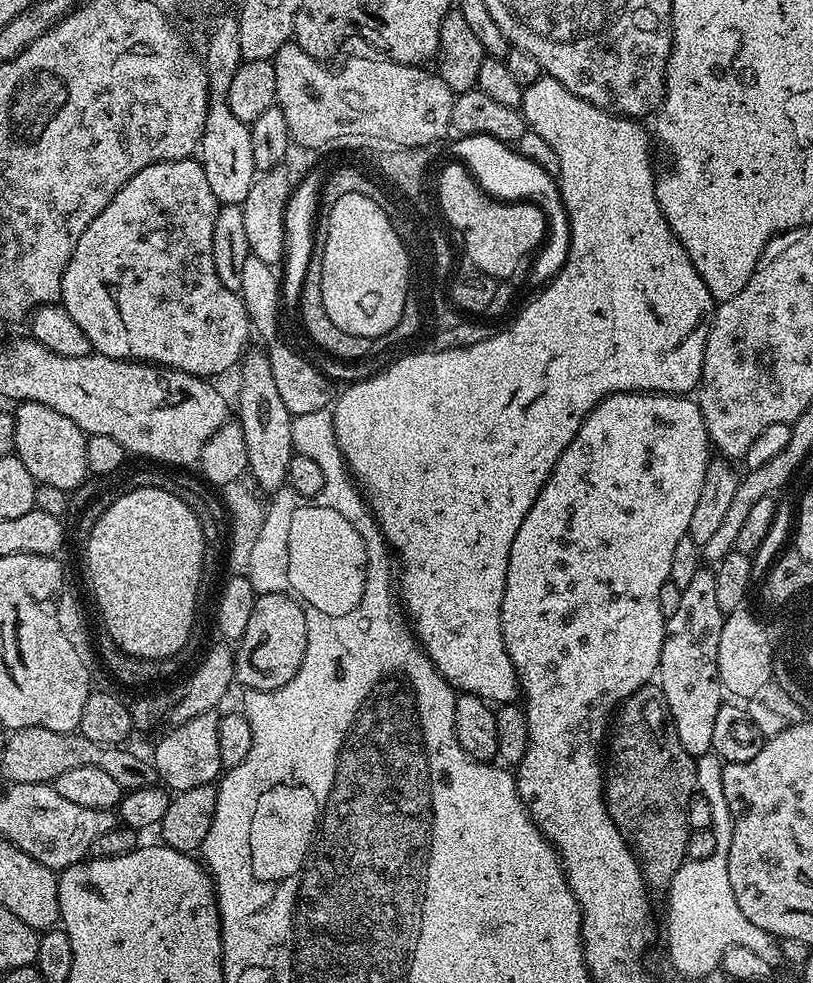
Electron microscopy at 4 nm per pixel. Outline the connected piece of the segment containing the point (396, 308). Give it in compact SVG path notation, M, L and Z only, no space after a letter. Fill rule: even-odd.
M364 193L338 196L326 212L322 306L346 334L379 338L397 331L409 282L408 250L381 208Z

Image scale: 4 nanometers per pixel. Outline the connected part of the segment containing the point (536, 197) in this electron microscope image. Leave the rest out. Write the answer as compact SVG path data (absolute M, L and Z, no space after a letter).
M470 135L460 136L456 138L450 146L450 152L453 159L463 164L479 186L489 196L505 202L522 202L527 200L529 203L536 203L544 211L546 219L546 237L543 245L535 253L531 261L530 274L528 276L529 282L534 285L534 288L541 287L552 280L553 277L560 272L565 260L569 254L569 242L571 240L571 221L568 218L568 212L565 210L564 200L561 198L559 183L553 176L546 174L540 166L530 162L528 158L523 158L520 152L517 152L511 145L502 143L498 139L490 138L489 135Z

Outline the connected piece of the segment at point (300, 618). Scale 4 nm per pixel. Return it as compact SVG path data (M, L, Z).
M281 592L259 593L252 608L252 614L244 634L238 641L234 654L235 681L242 684L247 691L267 692L271 694L276 689L292 681L294 674L301 668L302 658L305 657L308 631L306 630L306 616L304 608L292 596L284 595Z

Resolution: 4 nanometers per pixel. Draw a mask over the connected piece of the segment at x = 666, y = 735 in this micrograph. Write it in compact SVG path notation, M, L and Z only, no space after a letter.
M659 683L644 684L630 698L622 701L610 724L610 739L606 744L606 767L604 769L604 801L614 826L640 862L640 873L649 889L667 889L668 883L678 874L684 861L689 859L687 840L690 829L686 810L690 798L697 791L696 761L678 742L678 730L674 730L674 718L662 694Z

